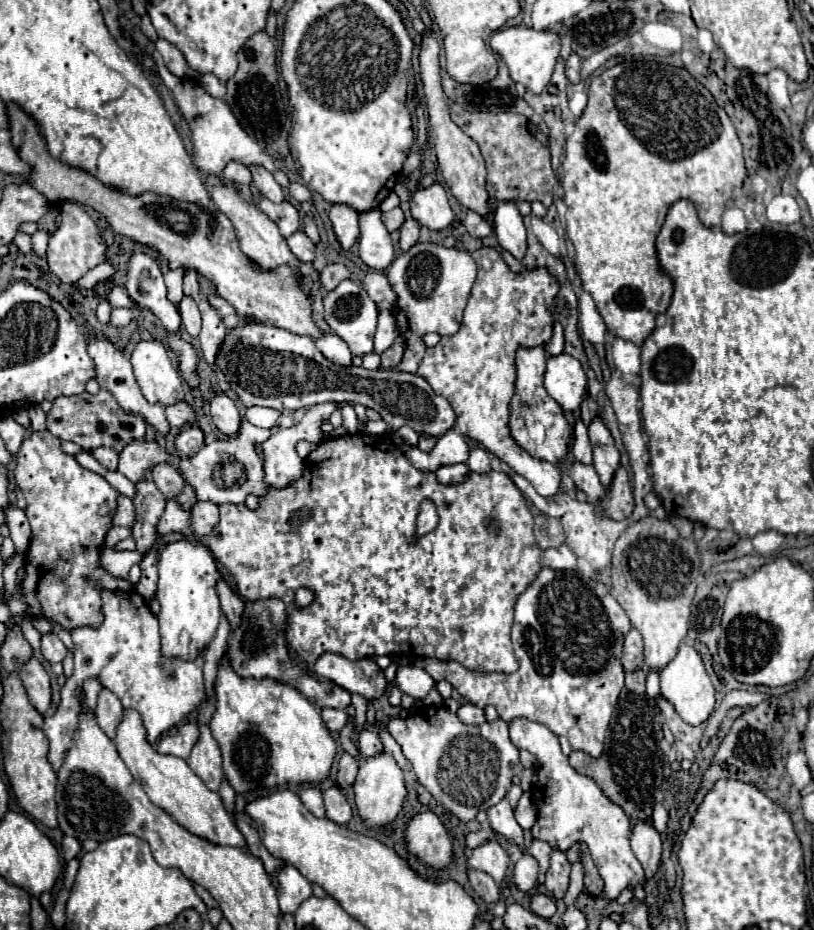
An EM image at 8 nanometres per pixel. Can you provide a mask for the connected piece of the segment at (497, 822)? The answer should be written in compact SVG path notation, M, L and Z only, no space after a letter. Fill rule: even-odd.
M502 799L500 803L496 803L494 807L488 809L488 817L492 823L492 829L500 835L506 835L508 839L512 839L516 845L522 845L522 827L518 825L514 811L510 807L510 803L506 799Z

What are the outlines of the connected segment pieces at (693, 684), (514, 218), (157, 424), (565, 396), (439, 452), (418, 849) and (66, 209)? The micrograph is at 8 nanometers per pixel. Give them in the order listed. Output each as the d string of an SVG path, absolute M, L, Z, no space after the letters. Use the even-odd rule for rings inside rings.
M686 643L680 645L678 655L660 673L660 687L662 687L662 697L674 705L676 713L688 725L702 725L714 711L714 685L704 669L698 651Z
M502 203L494 211L494 233L498 237L498 243L510 251L518 261L526 253L526 227L524 219L514 203Z
M92 333L92 339L88 341L88 347L86 347L86 349L88 349L88 355L90 355L92 361L94 361L96 379L98 379L98 383L100 383L100 387L102 387L102 389L108 389L124 411L130 411L130 413L134 413L134 415L144 417L146 423L152 425L158 433L170 437L170 435L168 435L168 433L170 433L170 425L166 423L162 403L148 403L148 401L146 401L146 397L142 395L142 391L140 391L140 387L138 387L138 383L136 383L136 379L134 379L130 359L128 359L120 349L116 349L110 339L106 339L104 335L96 335L96 333Z
M566 353L548 359L544 385L548 395L568 413L576 413L588 395L588 377L582 363Z
M450 429L444 433L432 451L422 451L422 459L418 459L420 471L436 471L442 465L454 465L454 463L468 463L470 455L470 443L464 435Z
M418 813L406 823L406 845L428 867L442 869L452 859L450 839L436 813Z
M62 203L62 225L56 233L50 235L50 245L48 245L48 265L52 273L66 285L76 283L78 277L86 275L88 269L94 269L96 265L106 259L106 243L100 235L98 225L88 217L88 213L76 205L76 203Z

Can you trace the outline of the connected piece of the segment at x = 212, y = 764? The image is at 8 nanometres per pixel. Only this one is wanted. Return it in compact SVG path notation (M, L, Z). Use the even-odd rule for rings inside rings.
M204 725L200 733L200 741L194 745L188 765L194 769L194 773L204 781L204 785L210 791L218 791L224 773L222 773L222 755L218 749L216 739L212 737L210 729Z

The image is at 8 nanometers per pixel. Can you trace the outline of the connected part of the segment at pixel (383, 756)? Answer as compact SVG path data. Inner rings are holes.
M380 751L378 755L364 759L364 763L360 763L358 777L354 781L354 795L356 795L356 807L360 811L360 817L368 827L384 827L396 819L398 811L402 809L404 797L408 793L404 775L406 773L400 769L396 759L386 751Z

